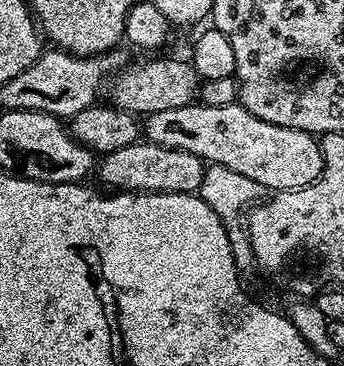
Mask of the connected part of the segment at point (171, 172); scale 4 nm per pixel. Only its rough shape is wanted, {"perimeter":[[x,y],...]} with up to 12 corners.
{"perimeter":[[148,141],[100,156],[117,193],[197,193],[206,162]]}

